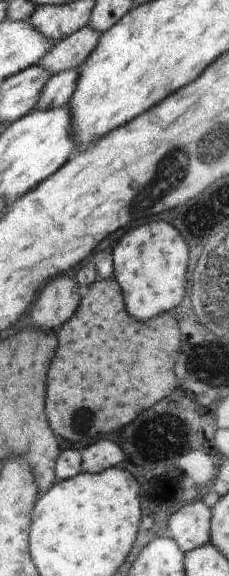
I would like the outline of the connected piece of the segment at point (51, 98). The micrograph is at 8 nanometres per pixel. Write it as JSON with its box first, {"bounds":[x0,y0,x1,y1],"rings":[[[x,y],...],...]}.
{"bounds":[35,69,79,111],"rings":[[[78,69],[62,71],[61,73],[57,73],[57,75],[49,77],[49,81],[45,83],[35,109],[43,111],[43,109],[57,109],[67,106],[67,103],[73,97],[77,79],[79,79]]]}

